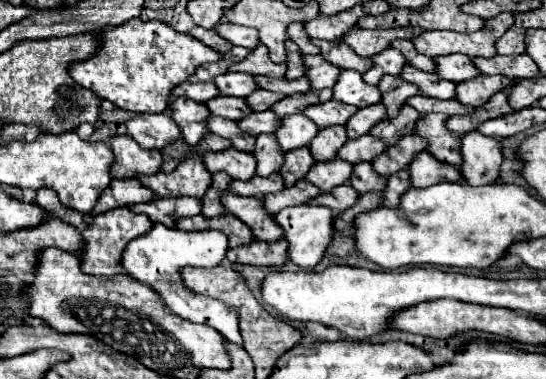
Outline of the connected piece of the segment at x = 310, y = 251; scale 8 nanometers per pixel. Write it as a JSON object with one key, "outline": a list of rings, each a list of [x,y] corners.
{"outline":[[[291,206],[283,208],[273,216],[273,220],[283,228],[283,238],[289,242],[289,260],[303,268],[313,268],[321,258],[333,234],[333,218],[335,214],[323,206]]]}

